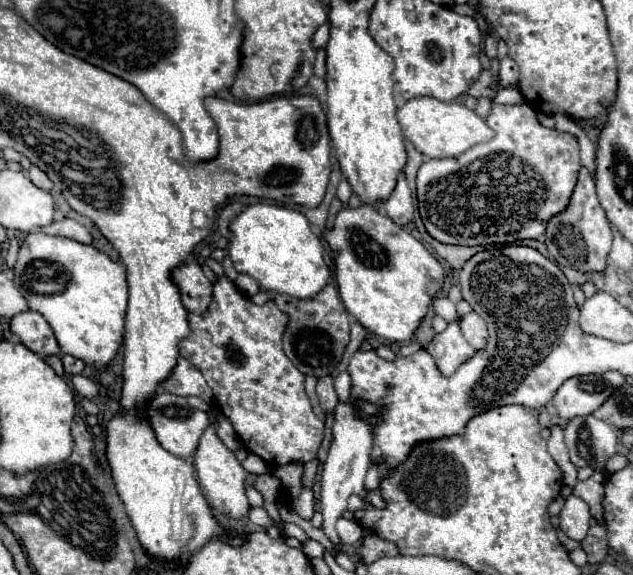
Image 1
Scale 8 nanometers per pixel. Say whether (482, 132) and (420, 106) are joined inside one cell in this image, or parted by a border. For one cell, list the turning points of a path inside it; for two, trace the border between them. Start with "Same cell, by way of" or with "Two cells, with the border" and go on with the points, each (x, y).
Same cell, by way of (444, 131), (430, 119)

